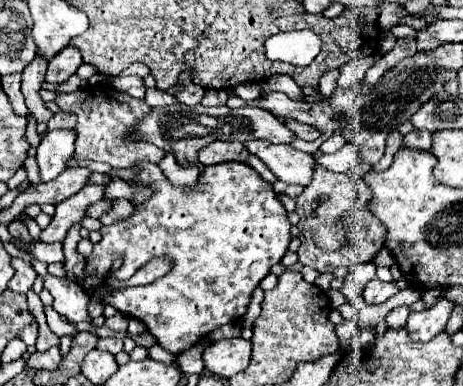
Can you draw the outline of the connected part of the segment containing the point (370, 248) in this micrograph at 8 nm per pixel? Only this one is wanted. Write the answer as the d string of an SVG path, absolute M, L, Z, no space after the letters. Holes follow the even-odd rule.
M315 162L313 180L297 196L297 214L299 214L297 228L299 228L299 240L301 240L301 246L297 250L299 262L313 266L319 272L333 272L337 266L351 268L355 264L371 262L383 248L385 226L381 226L381 220L377 220L373 214L369 214L369 200L371 200L371 188L365 184L363 176L355 174L355 180L353 180L349 176L349 172L337 174ZM341 218L347 222L347 238L343 240L343 244L335 250L325 250L325 248L317 246L313 240L313 232L319 226L333 226Z

